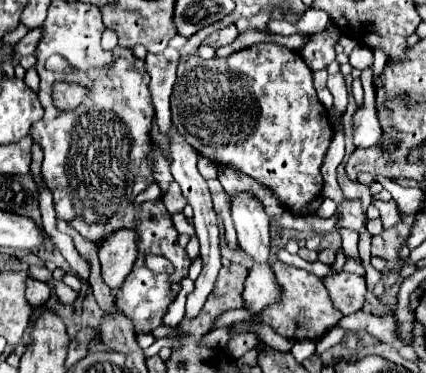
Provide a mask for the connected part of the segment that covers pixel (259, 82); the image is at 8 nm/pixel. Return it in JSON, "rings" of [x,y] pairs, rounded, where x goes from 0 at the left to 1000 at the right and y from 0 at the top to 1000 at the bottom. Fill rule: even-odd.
{"rings":[[[617,113],[519,161],[425,150],[401,257],[401,300],[411,349],[472,418],[514,445],[538,445],[552,461],[589,472],[613,499],[631,504],[674,563],[707,579],[730,574],[721,568],[721,547],[754,525],[754,440],[786,354],[772,332],[763,284],[744,268],[730,188],[707,145],[641,113]]]}

